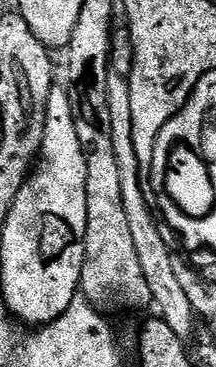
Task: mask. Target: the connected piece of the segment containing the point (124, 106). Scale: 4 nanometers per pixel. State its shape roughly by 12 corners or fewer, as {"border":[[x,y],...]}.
{"border":[[111,70],[108,113],[124,212],[157,313],[189,339],[196,315],[144,200],[130,79]]}

